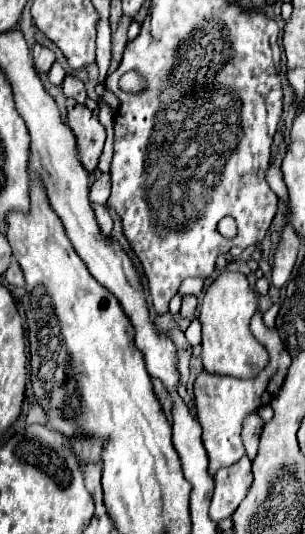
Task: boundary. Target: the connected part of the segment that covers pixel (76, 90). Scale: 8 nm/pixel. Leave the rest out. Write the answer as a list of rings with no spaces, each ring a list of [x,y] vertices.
[[[68,74],[66,78],[64,78],[64,82],[62,82],[62,94],[66,96],[66,98],[74,98],[78,104],[86,104],[86,88],[84,88],[84,82],[82,80],[78,80],[76,76],[72,76],[72,74]]]

